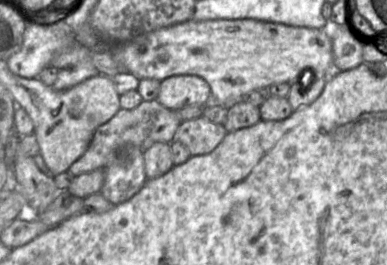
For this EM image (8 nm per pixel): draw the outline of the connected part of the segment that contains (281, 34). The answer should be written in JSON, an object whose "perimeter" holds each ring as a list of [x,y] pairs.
{"perimeter":[[[190,19],[186,22],[172,25],[169,27],[161,28],[149,33],[141,34],[133,39],[116,44],[110,47],[111,56],[119,64],[123,65],[126,71],[134,75],[139,80],[141,79],[156,79],[162,81],[168,77],[175,75],[196,75],[207,81],[211,88],[211,98],[216,104],[221,106],[230,107],[235,102],[244,99],[251,91],[262,88],[269,87],[272,84],[286,82],[292,84],[299,79],[304,71],[309,69],[316,72],[317,77],[328,78],[334,71],[333,64],[333,53],[332,53],[332,41],[331,38],[326,34],[323,29],[307,28],[307,27],[297,27],[289,26],[281,23],[266,22],[256,19],[214,19],[205,21],[195,21]]]}

